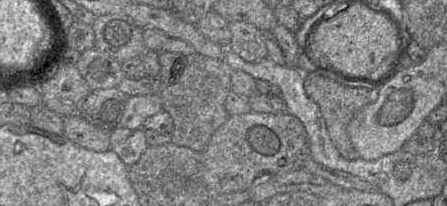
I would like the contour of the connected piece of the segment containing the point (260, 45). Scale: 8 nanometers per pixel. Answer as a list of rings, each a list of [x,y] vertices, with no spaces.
[[[229,22],[231,30],[230,49],[244,61],[258,63],[267,57],[263,33],[247,22]]]

